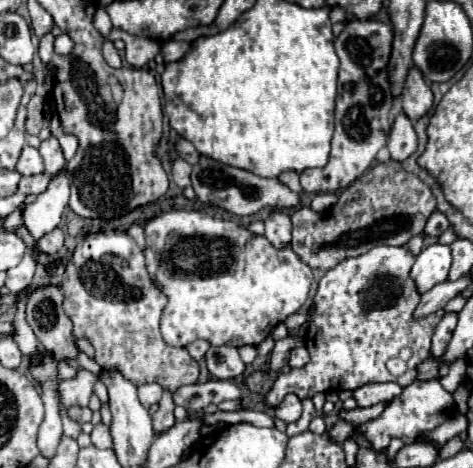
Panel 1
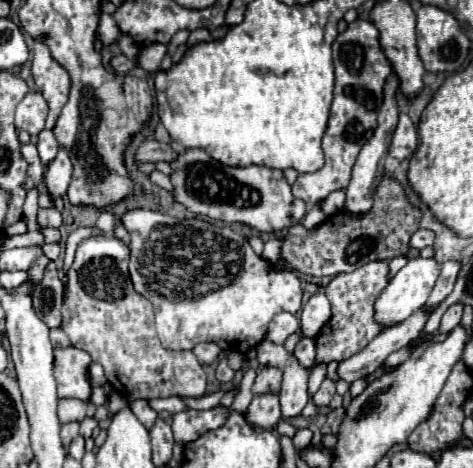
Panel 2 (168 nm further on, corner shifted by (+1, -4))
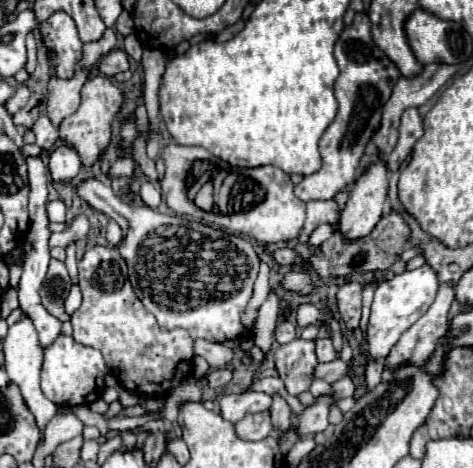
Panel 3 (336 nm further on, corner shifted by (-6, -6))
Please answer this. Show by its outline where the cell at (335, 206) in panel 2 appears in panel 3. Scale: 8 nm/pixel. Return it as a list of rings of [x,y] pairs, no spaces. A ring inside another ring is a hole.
[[[331,200],[325,201],[309,201],[306,204],[306,220],[303,228],[303,234],[299,236],[299,240],[307,240],[309,234],[313,232],[315,226],[319,224],[335,224],[339,222],[341,212],[337,203]]]

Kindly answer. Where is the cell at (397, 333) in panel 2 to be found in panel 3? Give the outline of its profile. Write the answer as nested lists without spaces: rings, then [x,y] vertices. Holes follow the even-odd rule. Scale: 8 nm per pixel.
[[[337,358],[333,362],[327,362],[327,364],[317,364],[315,378],[323,378],[325,382],[335,384],[339,378],[351,374],[351,366],[353,366],[353,360],[351,362],[343,362],[341,358]]]

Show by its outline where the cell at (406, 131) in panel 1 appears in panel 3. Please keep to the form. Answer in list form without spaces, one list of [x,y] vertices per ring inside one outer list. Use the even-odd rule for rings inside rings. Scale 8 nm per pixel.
[[[407,108],[401,116],[401,126],[399,126],[399,138],[395,150],[387,156],[387,166],[391,172],[395,172],[401,162],[413,152],[415,142],[423,136],[423,124],[417,108]]]

